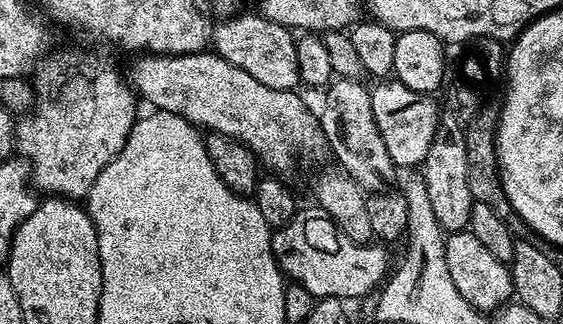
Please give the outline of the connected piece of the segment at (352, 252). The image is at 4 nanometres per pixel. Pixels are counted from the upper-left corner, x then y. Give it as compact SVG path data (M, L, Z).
M319 206L309 212L297 210L286 226L272 233L272 253L280 271L291 283L301 284L317 298L334 296L351 302L355 296L375 293L389 275L388 252L383 243L356 244Z

